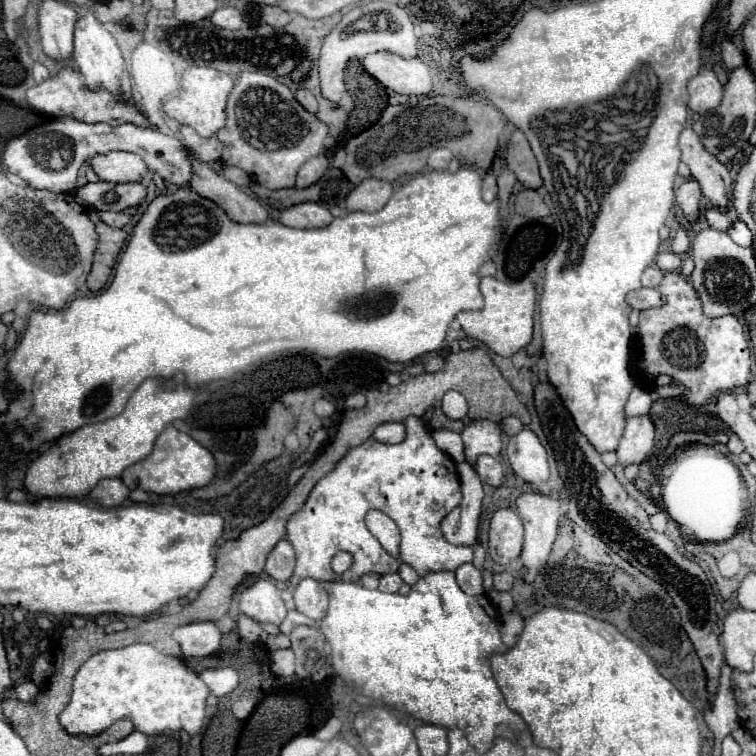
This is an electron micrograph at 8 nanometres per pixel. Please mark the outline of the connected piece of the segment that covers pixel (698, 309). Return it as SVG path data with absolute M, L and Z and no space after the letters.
M666 272L658 292L666 296L666 304L660 308L650 308L640 312L640 342L642 342L642 370L646 376L658 376L666 374L672 378L672 384L680 384L684 388L684 394L678 396L678 400L702 406L710 404L710 400L726 390L732 390L736 386L746 386L750 382L752 372L752 352L748 348L744 328L736 320L736 316L722 316L722 318L706 318L702 314L702 304L698 300L696 290L686 282L686 278L680 272Z

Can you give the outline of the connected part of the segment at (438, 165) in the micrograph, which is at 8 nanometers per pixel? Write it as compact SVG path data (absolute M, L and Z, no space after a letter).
M436 148L430 154L430 158L428 158L428 166L432 170L446 170L448 164L450 164L450 160L452 160L452 152L448 148Z

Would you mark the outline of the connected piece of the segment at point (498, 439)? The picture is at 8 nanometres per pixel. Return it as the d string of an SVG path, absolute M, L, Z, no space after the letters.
M492 420L470 422L468 426L464 426L460 436L464 440L464 454L470 466L476 464L478 456L498 456L502 450L502 430Z

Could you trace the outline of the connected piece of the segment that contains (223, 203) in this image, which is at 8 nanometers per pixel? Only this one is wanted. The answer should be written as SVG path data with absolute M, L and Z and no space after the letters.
M192 158L194 176L190 186L204 198L216 202L228 216L236 222L244 224L262 224L268 220L268 210L250 194L246 194L240 186L232 184L218 172L210 168L210 164L202 164Z

